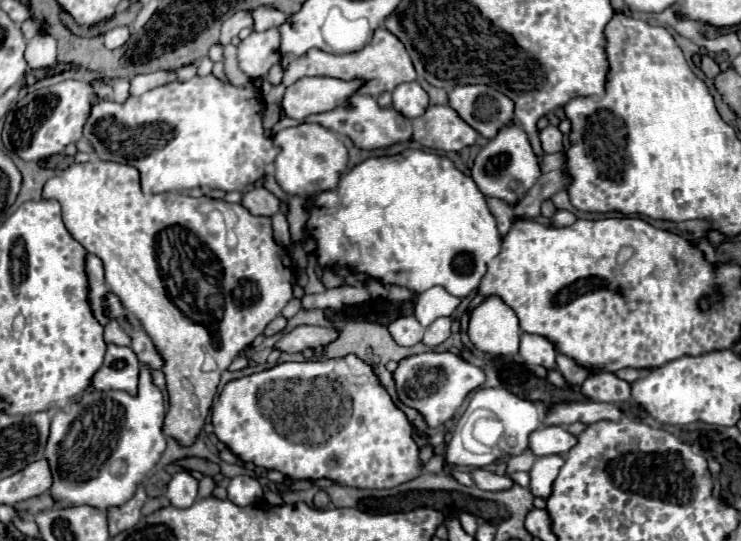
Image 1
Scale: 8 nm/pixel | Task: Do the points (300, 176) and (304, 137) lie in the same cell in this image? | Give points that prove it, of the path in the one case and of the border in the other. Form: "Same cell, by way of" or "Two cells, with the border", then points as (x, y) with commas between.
Same cell, by way of (295, 174)

